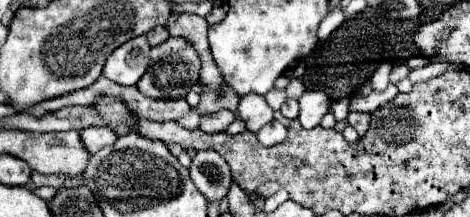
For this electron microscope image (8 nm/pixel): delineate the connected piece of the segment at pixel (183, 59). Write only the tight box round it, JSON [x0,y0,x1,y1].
[136,37,200,101]

